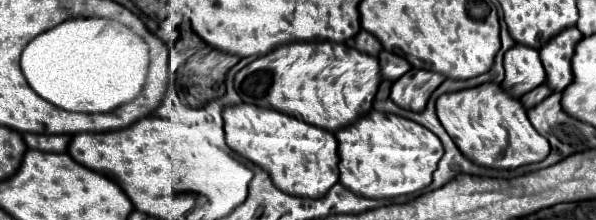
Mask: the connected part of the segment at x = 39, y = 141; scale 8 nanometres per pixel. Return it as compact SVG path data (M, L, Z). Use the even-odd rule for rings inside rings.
M23 134L27 148L41 152L67 152L71 136L51 136L51 134Z

